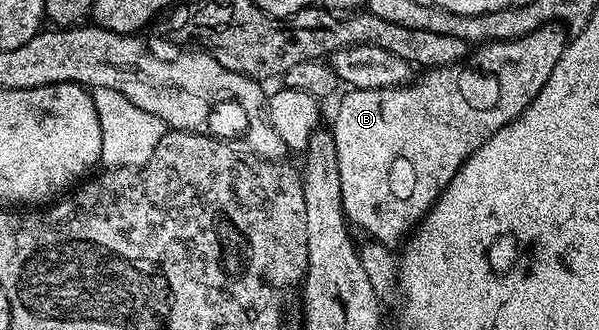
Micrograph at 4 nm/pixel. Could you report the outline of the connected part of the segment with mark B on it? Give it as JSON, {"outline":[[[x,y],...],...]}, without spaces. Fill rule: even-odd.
{"outline":[[[547,24],[519,38],[509,38],[507,42],[487,42],[479,45],[475,49],[478,51],[475,54],[473,51],[465,60],[451,66],[436,66],[427,69],[423,73],[426,74],[423,78],[421,75],[408,86],[376,88],[375,90],[347,89],[345,91],[347,94],[344,95],[345,93],[343,93],[337,99],[337,102],[339,101],[338,111],[334,114],[334,126],[332,125],[332,133],[336,140],[336,160],[340,168],[342,207],[347,219],[355,227],[358,225],[360,229],[367,230],[373,241],[381,242],[382,245],[391,248],[401,247],[407,241],[411,231],[417,227],[418,223],[425,218],[426,213],[436,204],[436,200],[444,192],[444,188],[448,188],[452,176],[456,176],[456,172],[466,163],[468,156],[472,156],[472,152],[476,152],[476,148],[488,144],[488,140],[492,140],[492,136],[496,136],[496,132],[500,132],[500,128],[504,128],[512,120],[519,118],[524,112],[524,108],[528,108],[528,104],[532,104],[532,100],[536,100],[540,88],[544,88],[544,84],[548,84],[548,76],[552,76],[552,68],[556,68],[556,60],[560,60],[560,56],[566,51],[567,41],[567,31],[561,25]]]}

